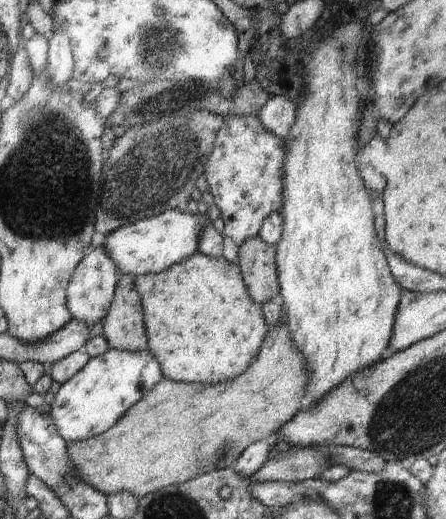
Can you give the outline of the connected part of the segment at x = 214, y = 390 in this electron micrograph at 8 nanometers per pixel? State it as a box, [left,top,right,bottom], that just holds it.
[66,325,306,498]

